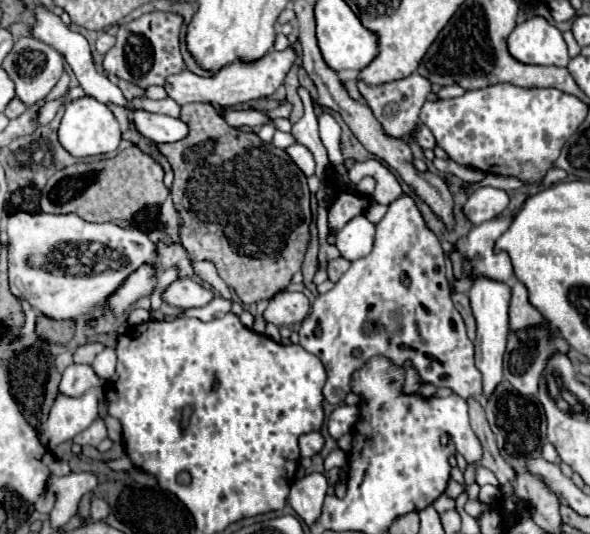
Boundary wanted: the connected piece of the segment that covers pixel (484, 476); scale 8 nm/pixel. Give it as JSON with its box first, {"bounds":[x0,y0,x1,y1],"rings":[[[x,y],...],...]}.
{"bounds":[476,465,500,488],"rings":[[[478,465],[477,467],[476,482],[480,487],[484,484],[492,484],[493,486],[499,488],[500,485],[496,476],[490,470],[481,465]]]}

